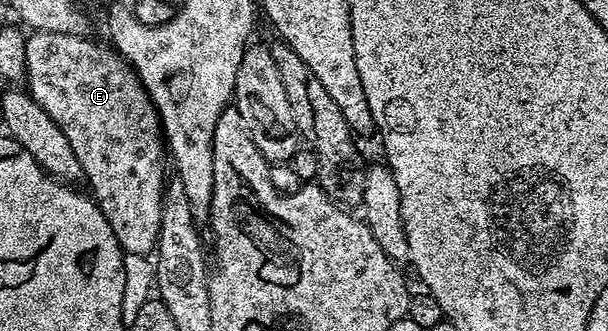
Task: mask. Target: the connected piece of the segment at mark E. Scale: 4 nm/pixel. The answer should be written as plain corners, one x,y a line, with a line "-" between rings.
32,30
30,34
26,36
26,41
26,90
35,98
37,105
41,105
41,109
45,109
45,113
49,113
49,117
53,117
53,121
57,121
61,133
65,133
65,137
69,140
69,146
73,149
73,153
77,153
77,161
81,161
83,179
85,183
91,186
91,188
89,188
90,194
93,196
95,202
99,204
105,221
109,221
109,225
117,237
121,250
128,256
147,254
147,256
150,256
152,252
156,250
159,241
159,226
161,225
161,213
163,212
163,189
165,186
163,159
165,163
165,136
159,121
159,113
151,103
151,98
147,95
142,81
140,81
138,75
136,75
135,70
131,68
131,64
128,63
118,51
112,49
110,46
104,45
104,47
102,47
101,44
94,43
91,37

